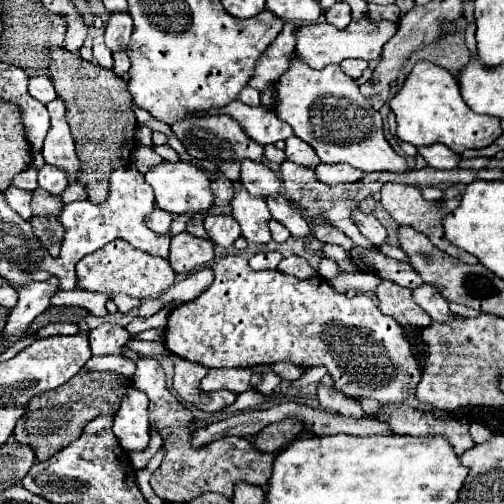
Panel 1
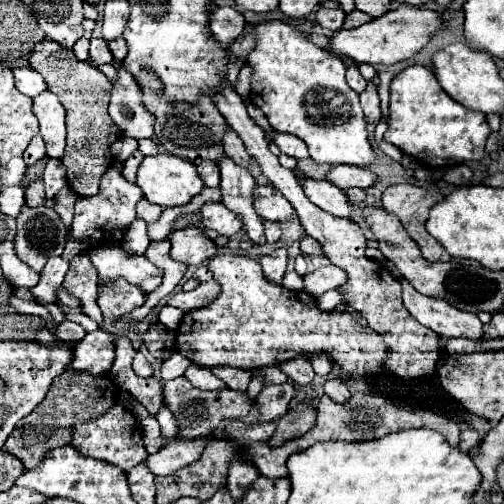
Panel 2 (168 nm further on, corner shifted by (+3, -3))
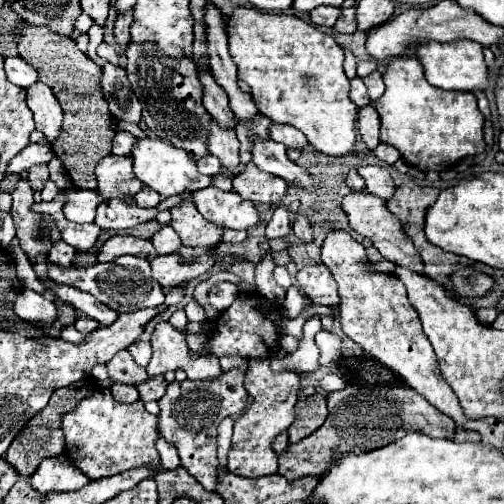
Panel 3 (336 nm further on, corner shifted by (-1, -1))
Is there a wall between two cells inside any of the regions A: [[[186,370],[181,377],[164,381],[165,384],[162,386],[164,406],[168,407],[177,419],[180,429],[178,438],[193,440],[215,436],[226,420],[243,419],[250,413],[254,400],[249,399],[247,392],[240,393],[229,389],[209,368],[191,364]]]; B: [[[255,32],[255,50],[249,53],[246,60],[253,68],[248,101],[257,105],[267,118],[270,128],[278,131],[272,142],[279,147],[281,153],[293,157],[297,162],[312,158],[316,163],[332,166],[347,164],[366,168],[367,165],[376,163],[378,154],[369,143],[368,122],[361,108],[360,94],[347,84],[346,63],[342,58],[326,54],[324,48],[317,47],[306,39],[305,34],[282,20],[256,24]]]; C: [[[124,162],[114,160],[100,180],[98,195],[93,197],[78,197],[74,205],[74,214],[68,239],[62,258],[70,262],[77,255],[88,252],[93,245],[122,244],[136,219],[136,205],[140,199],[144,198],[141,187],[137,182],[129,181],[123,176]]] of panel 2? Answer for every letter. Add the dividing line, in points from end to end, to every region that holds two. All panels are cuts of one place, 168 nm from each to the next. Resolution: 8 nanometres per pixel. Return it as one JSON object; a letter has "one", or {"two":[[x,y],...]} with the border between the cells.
{"A":{"two":[[183,375],[194,386],[203,390],[217,390],[226,387]]},"B":{"two":[[278,133],[288,132],[300,138],[305,143],[310,157]]},"C":"one"}

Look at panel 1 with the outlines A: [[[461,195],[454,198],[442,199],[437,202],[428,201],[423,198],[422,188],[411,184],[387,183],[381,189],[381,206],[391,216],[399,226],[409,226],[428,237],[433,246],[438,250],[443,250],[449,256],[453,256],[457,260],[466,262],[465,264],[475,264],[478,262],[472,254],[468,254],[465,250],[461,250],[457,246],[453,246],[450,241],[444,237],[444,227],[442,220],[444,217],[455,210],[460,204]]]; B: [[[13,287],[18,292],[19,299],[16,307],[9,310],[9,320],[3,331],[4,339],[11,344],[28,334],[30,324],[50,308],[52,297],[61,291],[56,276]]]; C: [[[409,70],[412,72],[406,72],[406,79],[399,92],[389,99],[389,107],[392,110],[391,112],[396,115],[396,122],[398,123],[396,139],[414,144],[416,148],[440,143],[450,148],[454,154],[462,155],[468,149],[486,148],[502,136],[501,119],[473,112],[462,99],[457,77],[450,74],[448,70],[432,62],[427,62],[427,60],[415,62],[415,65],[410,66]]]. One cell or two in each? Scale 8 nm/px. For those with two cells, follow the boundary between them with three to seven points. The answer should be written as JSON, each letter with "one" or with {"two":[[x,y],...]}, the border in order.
{"A":"one","B":"one","C":"one"}

